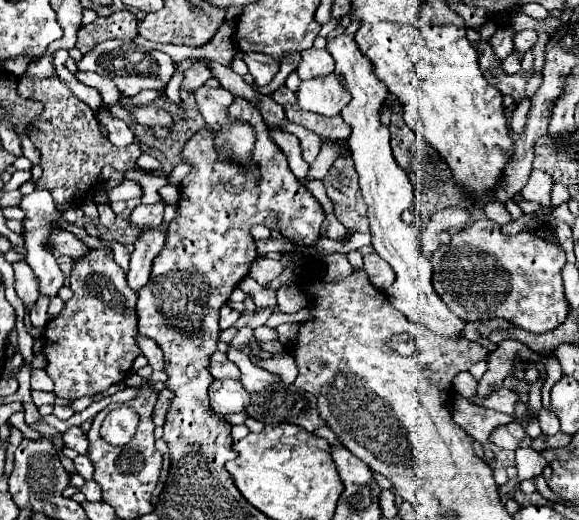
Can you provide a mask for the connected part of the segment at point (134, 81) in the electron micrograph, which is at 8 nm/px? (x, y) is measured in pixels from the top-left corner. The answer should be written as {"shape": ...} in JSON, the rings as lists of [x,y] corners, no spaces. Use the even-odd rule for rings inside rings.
{"shape":[[[113,39],[113,41],[99,43],[89,53],[85,53],[83,59],[77,63],[77,69],[79,71],[93,71],[93,73],[111,77],[113,83],[117,85],[117,89],[125,97],[131,97],[131,95],[137,95],[139,91],[145,91],[145,89],[161,89],[161,91],[165,91],[169,79],[173,77],[175,63],[163,51],[147,49],[143,45],[137,45],[135,41],[127,43],[127,41],[121,41],[121,39]]]}

